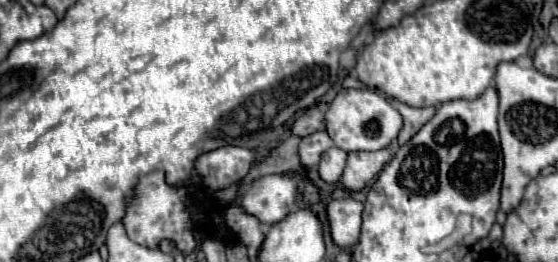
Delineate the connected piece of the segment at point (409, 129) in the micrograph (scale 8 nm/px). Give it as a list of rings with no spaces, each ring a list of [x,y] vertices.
[[[389,98],[389,102],[395,104],[395,108],[401,112],[403,122],[405,122],[403,132],[401,132],[399,138],[397,138],[399,144],[409,142],[409,140],[421,130],[421,126],[423,126],[425,122],[429,122],[429,120],[433,118],[433,114],[435,114],[435,108],[433,108],[433,106],[429,106],[429,108],[413,108],[413,106],[407,106],[407,104],[397,102],[397,100],[391,100],[391,98]]]

